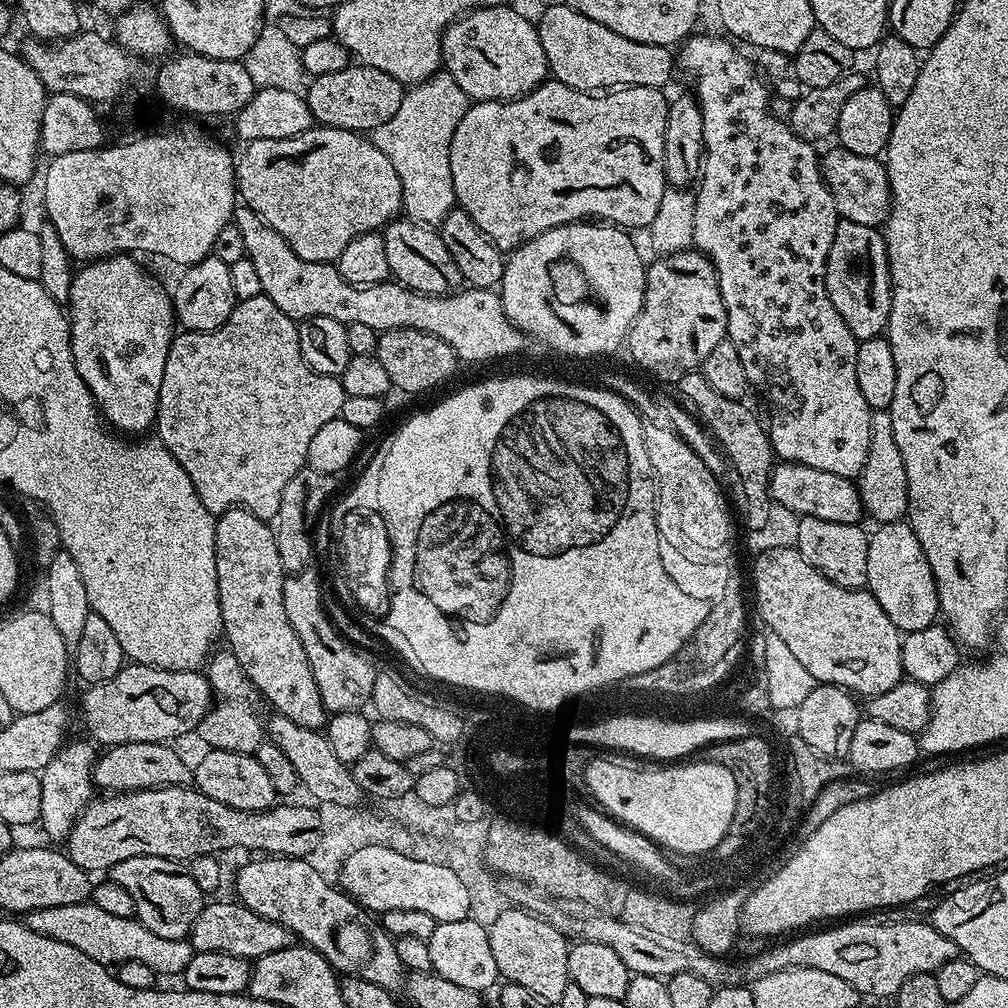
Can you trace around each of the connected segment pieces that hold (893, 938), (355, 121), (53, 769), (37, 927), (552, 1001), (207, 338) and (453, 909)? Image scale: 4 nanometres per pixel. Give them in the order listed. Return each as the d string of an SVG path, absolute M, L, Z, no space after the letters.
M896 920L893 924L852 923L856 922L840 922L835 926L824 926L819 930L797 935L800 936L797 940L785 939L780 942L785 942L785 944L780 944L777 948L768 948L761 956L754 957L748 972L752 975L752 978L759 978L784 969L817 968L829 974L834 974L837 978L842 978L842 982L854 986L854 990L865 997L888 996L888 998L892 998L895 997L896 991L902 986L902 982L906 982L906 978L910 978L914 974L926 974L927 972L934 974L942 966L946 966L946 962L957 959L961 955L958 945L950 938L946 938L946 934L942 934L930 922L924 921L923 924L920 920Z
M356 62L337 73L315 77L307 85L306 99L317 125L368 134L397 113L405 91L405 85L390 78L390 74Z
M71 739L39 773L42 782L42 810L39 823L54 842L67 839L74 821L84 812L84 808L91 803L94 796L92 767L98 758L98 752L95 752L97 749L91 741L84 740Z
M85 902L74 906L46 906L42 910L27 913L26 923L30 930L38 934L46 934L58 942L66 942L74 946L74 950L82 950L94 962L105 966L118 966L122 962L137 960L150 966L157 977L179 977L186 970L194 951L191 939L171 940L154 934L154 930L146 930L146 926L135 918L117 918L97 904Z
M509 906L502 912L494 923L487 927L490 938L490 950L494 953L496 971L509 984L526 986L530 994L538 994L549 1006L559 1005L562 993L570 983L568 978L568 949L570 940L563 932L559 932L550 921L527 908Z
M261 294L239 301L230 318L226 318L226 322L218 330L181 331L173 335L172 345L166 358L166 370L162 374L162 390L156 407L154 432L160 443L166 446L166 450L170 450L174 458L178 458L182 470L190 474L190 482L194 482L194 490L198 490L198 498L208 512L219 514L225 512L227 508L245 508L250 510L250 514L271 521L278 514L278 506L282 502L282 490L286 490L286 482L290 482L290 478L294 478L294 474L301 472L308 463L310 438L314 438L314 434L318 434L318 430L322 430L326 422L339 417L344 397L344 387L337 377L318 374L309 366L306 358L302 358L302 350L298 346L297 321L282 314L282 310L278 310L278 306L274 306L274 302L270 302L268 296Z
M364 846L341 866L338 884L361 908L373 914L390 910L423 910L437 922L458 922L470 914L469 891L456 870L434 861L415 861L386 846Z

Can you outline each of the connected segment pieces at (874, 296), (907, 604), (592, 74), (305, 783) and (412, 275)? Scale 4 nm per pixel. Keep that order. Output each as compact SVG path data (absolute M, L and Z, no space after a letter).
M840 220L837 223L834 230L834 242L830 242L824 285L830 302L834 302L834 310L842 314L842 322L846 324L850 334L854 334L857 342L879 336L887 329L892 301L892 279L888 269L888 251L879 227L862 226L862 222L850 222L849 220Z
M897 522L895 524L880 524L879 527L877 527L877 532L874 531L869 535L868 537L868 553L866 554L866 574L868 575L868 583L866 585L867 591L872 593L873 598L876 599L878 602L878 606L882 606L882 610L886 610L886 618L890 618L890 622L894 622L894 626L896 628L899 628L901 633L907 634L909 632L913 632L914 630L926 630L926 626L930 626L931 624L937 623L938 620L938 613L940 611L940 603L938 602L938 594L936 593L936 583L934 582L934 574L930 570L930 562L926 562L926 554L922 550L922 546L918 542L918 538L914 534L914 530L912 529L912 525L907 522Z
M567 2L549 3L535 25L542 50L546 50L549 73L579 92L595 93L621 86L663 89L664 83L672 76L674 52L671 47L622 38L614 34L614 30L606 30L602 22L594 22L594 18L578 14L578 10L571 8Z
M272 714L272 717L269 715L266 720L266 736L274 746L278 746L278 750L282 750L282 754L286 754L286 758L290 758L297 781L309 797L318 799L323 805L352 807L361 803L362 793L351 767L344 764L342 758L338 758L338 754L334 754L323 731L298 726L298 722L290 722L290 718Z
M397 218L384 225L382 235L386 242L386 259L390 261L395 283L414 292L422 292L425 296L446 296L461 291L464 276L454 258L450 258L450 250L446 250L446 242L442 242L439 231L427 224Z

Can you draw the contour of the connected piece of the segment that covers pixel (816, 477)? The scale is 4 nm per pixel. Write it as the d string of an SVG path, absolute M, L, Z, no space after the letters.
M780 462L773 467L772 476L768 479L768 490L773 501L776 500L788 512L797 512L797 517L813 516L826 522L842 522L843 524L860 524L864 515L864 503L860 497L860 489L849 477L842 474L830 474L830 470L814 470L814 466L802 466Z

